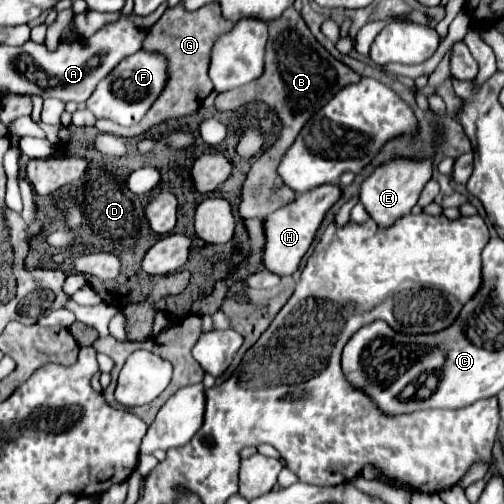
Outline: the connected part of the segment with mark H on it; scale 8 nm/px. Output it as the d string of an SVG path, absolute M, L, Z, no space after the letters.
M324 184L324 186L318 186L310 192L306 192L306 194L298 194L294 202L272 212L264 220L264 228L266 228L264 266L270 272L276 272L278 276L294 274L300 268L300 260L310 250L310 246L316 238L316 232L322 226L328 210L340 200L340 196L342 196L342 190L338 184Z

